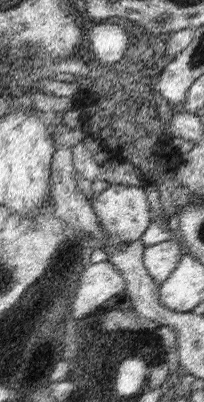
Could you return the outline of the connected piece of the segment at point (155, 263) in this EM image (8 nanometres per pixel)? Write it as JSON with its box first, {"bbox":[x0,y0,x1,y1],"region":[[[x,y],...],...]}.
{"bbox":[144,238,186,284],"region":[[[171,238],[147,247],[144,260],[151,276],[160,284],[164,284],[176,273],[186,252],[182,240]]]}

